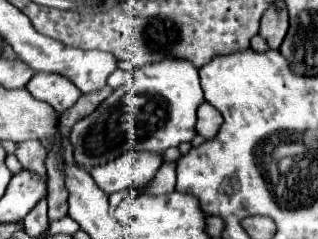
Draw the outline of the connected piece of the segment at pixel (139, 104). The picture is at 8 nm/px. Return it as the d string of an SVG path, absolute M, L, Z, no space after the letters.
M168 58L148 64L148 94L134 88L128 94L124 94L124 90L116 90L102 106L98 106L98 110L94 110L94 114L74 124L70 132L74 158L80 166L90 170L92 166L118 158L126 150L164 152L180 142L190 142L196 136L196 110L202 102L204 92L200 86L198 68L192 62Z

